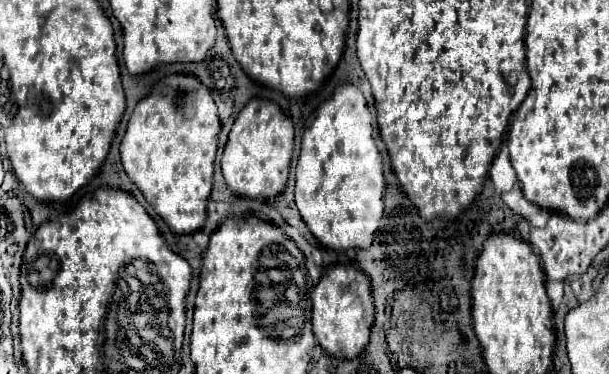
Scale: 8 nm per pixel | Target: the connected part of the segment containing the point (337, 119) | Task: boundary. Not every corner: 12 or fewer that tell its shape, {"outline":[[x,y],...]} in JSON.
{"outline":[[354,84],[316,108],[296,206],[326,248],[368,248],[382,156]]}

